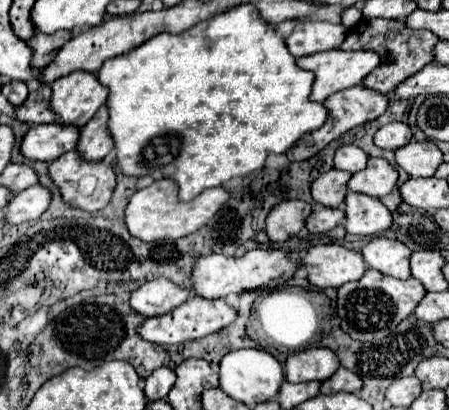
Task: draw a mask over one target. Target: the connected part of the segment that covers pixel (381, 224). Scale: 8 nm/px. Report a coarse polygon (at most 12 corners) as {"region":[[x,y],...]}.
{"region":[[346,195],[346,231],[378,235],[392,225],[380,199]]}

